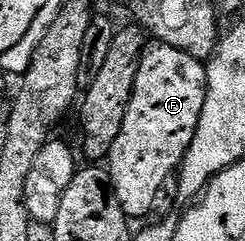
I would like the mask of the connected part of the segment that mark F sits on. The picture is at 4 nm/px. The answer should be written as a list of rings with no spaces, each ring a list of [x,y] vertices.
[[[165,42],[146,45],[123,132],[119,132],[107,159],[113,191],[131,220],[143,217],[156,204],[165,181],[178,173],[199,128],[206,85],[207,66],[202,59]]]

